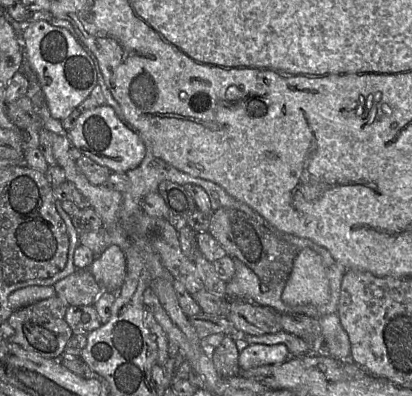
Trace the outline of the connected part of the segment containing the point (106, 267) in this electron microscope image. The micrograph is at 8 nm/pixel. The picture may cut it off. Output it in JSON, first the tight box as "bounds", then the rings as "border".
{"bounds":[88,244,126,293],"border":[[[111,244],[95,257],[88,269],[102,291],[117,293],[126,277],[125,254],[118,245]]]}

